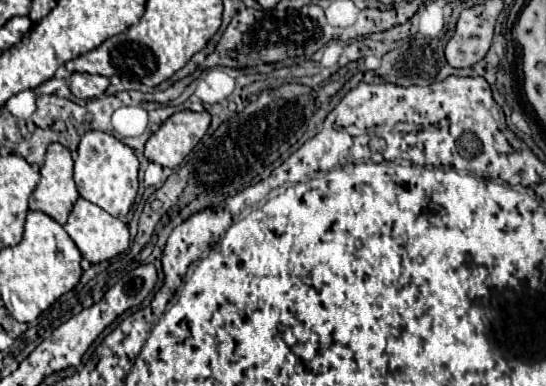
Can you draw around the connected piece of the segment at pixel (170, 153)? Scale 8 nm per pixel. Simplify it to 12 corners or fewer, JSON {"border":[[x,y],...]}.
{"border":[[209,112],[167,118],[145,144],[145,158],[177,168],[211,124]]}

